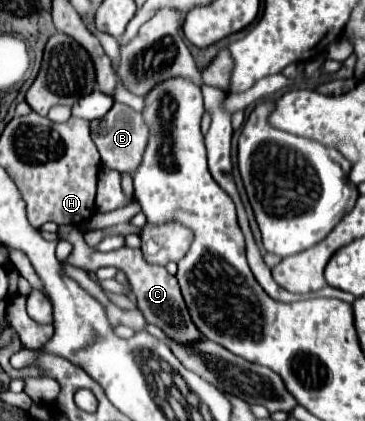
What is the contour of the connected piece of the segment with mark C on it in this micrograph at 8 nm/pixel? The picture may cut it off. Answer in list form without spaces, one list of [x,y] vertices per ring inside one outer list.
[[[71,228],[69,242],[73,244],[73,252],[65,260],[65,264],[71,264],[71,266],[81,268],[85,272],[97,272],[103,266],[115,266],[115,268],[123,270],[127,280],[129,280],[129,284],[131,284],[131,288],[133,288],[133,294],[137,298],[137,306],[145,316],[145,322],[159,326],[165,332],[167,340],[173,340],[173,342],[179,342],[179,344],[197,344],[199,340],[203,340],[203,334],[199,332],[199,328],[195,328],[195,324],[193,324],[193,320],[189,316],[189,310],[187,310],[185,300],[181,296],[177,278],[171,276],[163,266],[147,264],[143,260],[141,250],[133,250],[133,248],[127,248],[127,246],[123,246],[123,248],[119,248],[115,252],[105,252],[105,254],[97,252],[91,246],[85,244],[83,234],[77,228]]]

